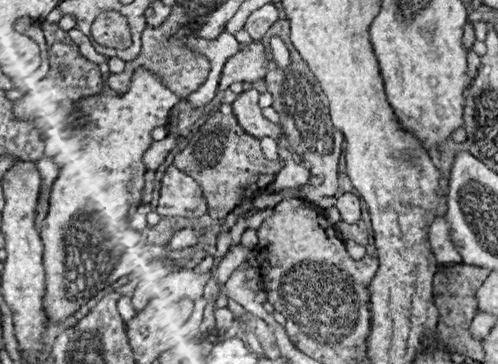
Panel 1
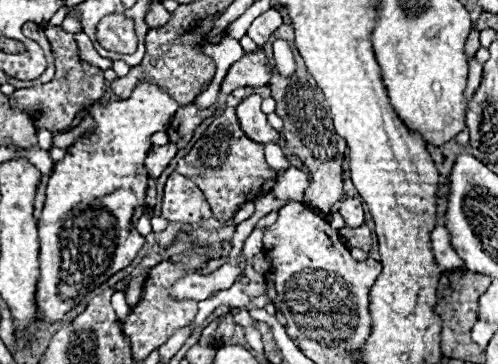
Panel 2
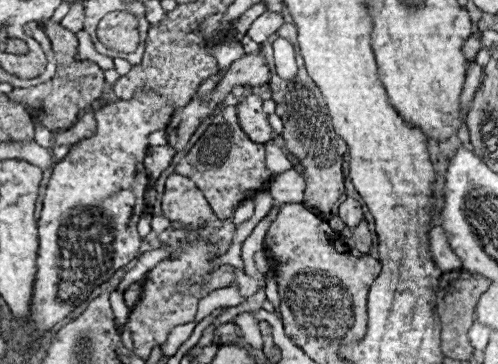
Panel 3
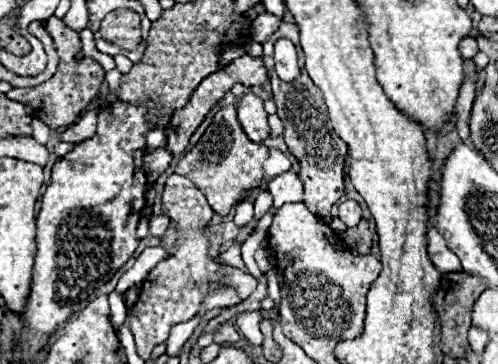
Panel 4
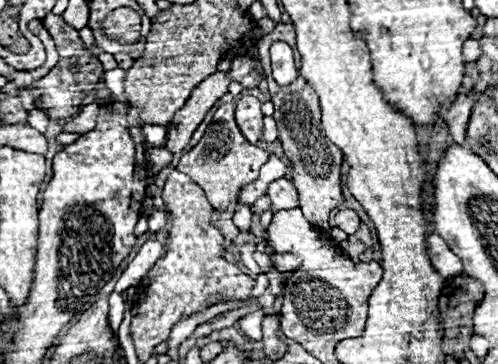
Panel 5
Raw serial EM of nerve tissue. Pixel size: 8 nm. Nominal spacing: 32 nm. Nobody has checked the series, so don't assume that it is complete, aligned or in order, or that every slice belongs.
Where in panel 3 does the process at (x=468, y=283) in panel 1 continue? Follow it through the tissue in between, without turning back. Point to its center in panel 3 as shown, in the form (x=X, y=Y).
(x=457, y=300)

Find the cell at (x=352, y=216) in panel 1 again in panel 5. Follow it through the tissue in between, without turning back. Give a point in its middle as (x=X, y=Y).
(x=349, y=221)

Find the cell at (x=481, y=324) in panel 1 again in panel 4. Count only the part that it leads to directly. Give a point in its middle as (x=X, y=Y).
(x=478, y=339)

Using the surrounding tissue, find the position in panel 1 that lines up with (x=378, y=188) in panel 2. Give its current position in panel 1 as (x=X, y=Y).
(x=374, y=183)

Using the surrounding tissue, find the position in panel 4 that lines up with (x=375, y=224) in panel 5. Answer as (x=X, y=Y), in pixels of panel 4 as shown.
(x=375, y=217)

